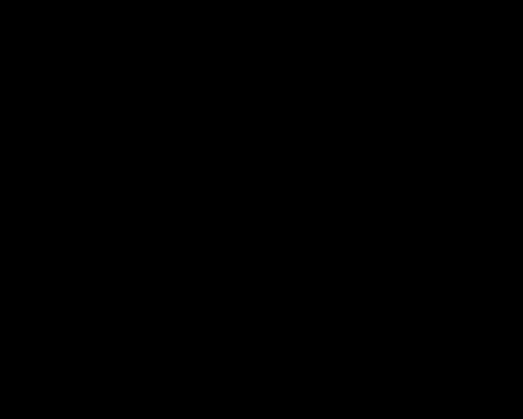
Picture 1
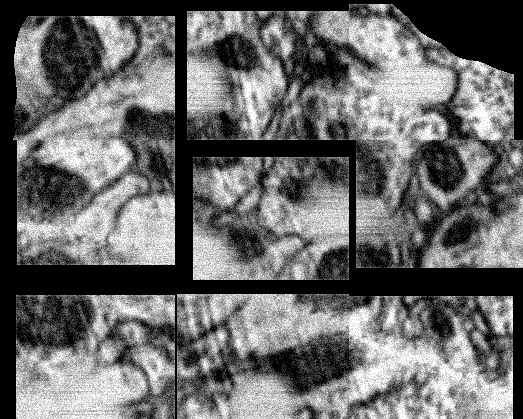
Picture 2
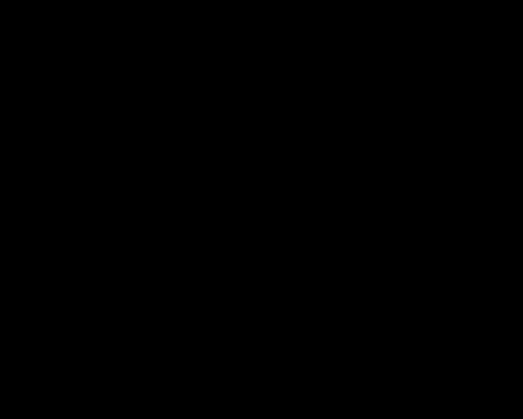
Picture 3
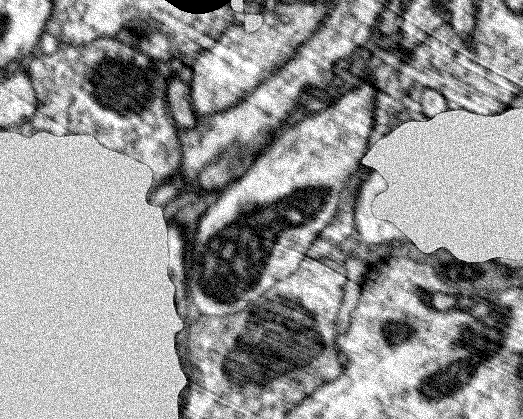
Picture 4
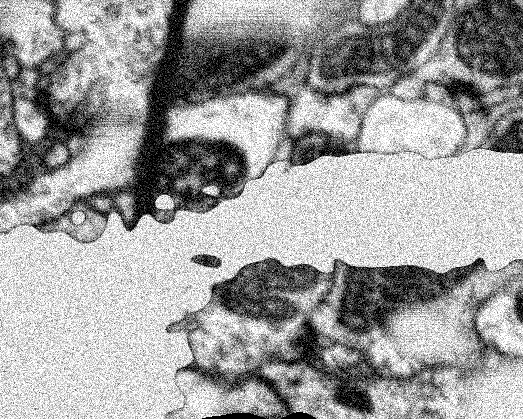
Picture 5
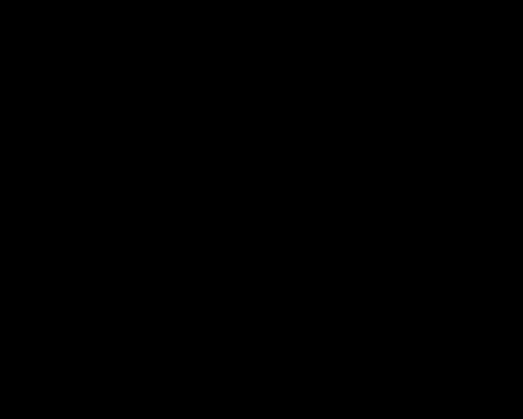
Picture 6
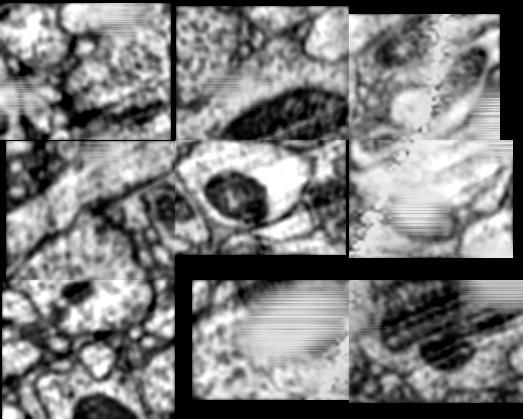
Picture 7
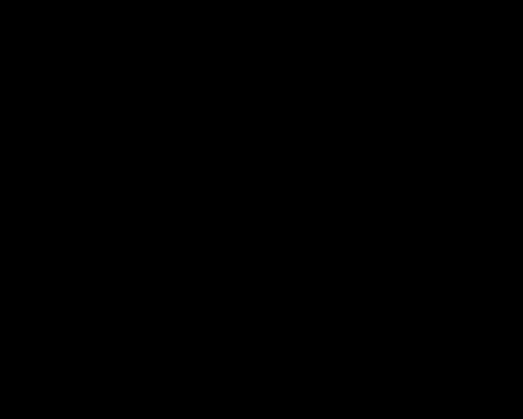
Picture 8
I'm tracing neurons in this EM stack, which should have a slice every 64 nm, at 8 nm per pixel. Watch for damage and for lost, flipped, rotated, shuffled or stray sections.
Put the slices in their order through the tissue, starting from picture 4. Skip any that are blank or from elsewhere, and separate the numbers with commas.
4, 2, 5, 7

